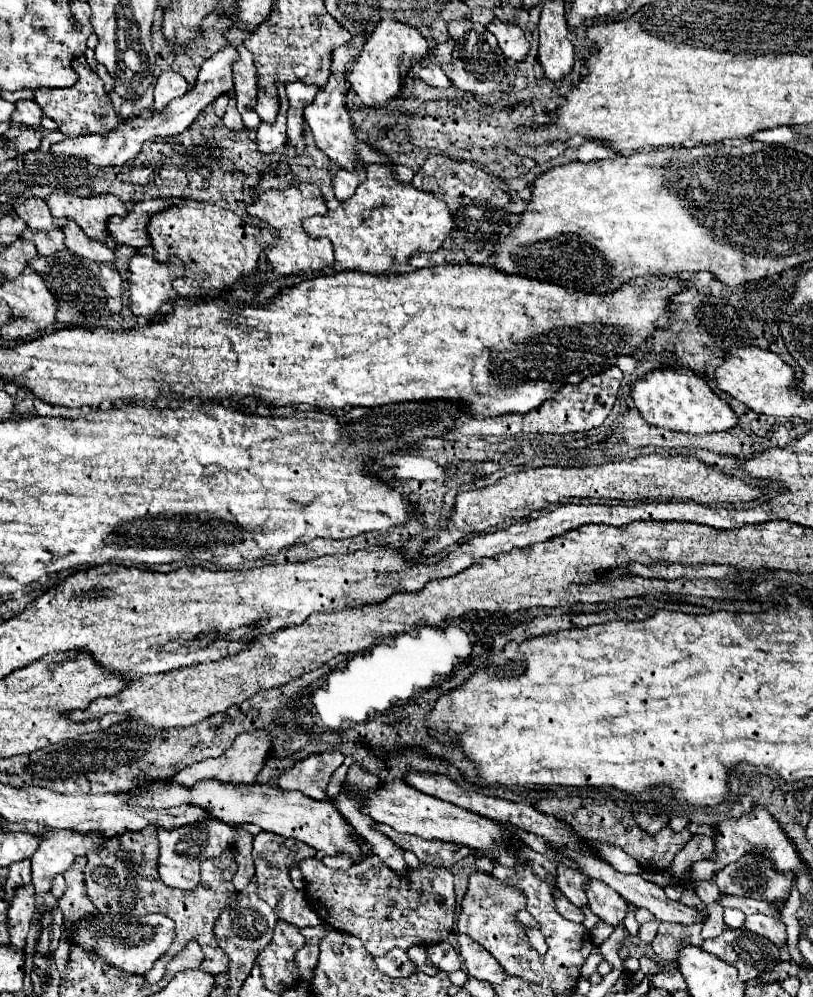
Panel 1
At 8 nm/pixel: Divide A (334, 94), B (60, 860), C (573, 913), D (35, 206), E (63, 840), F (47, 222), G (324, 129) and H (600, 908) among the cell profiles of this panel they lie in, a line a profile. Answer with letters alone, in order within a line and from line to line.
A G
B E
C
D F
H

